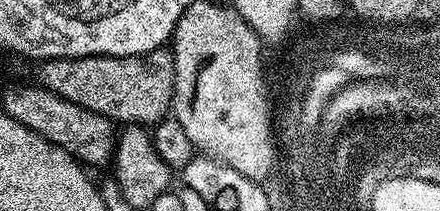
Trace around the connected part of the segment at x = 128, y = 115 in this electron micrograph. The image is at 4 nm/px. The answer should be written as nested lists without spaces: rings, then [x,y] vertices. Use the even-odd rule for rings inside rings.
[[[161,46],[157,50],[144,55],[86,55],[81,59],[45,59],[38,64],[38,67],[38,86],[46,87],[54,95],[60,95],[65,101],[73,101],[73,105],[81,105],[93,113],[101,113],[106,119],[112,120],[119,125],[154,125],[160,123],[163,119],[168,118],[175,102],[175,57],[166,46]]]

